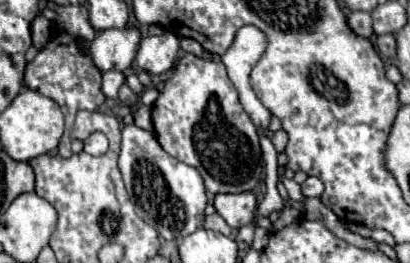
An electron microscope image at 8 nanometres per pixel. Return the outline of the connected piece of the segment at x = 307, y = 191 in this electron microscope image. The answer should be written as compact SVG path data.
M307 178L303 184L301 184L301 190L305 196L321 196L323 192L323 182L319 178Z

